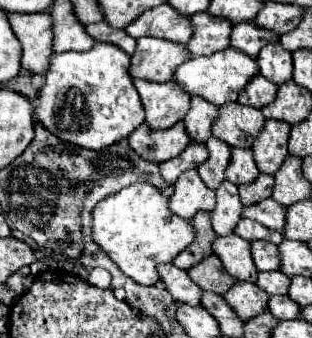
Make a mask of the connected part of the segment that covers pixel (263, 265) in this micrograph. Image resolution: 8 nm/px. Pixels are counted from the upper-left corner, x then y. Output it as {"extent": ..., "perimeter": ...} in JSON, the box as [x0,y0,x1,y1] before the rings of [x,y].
{"extent":[251,241,279,271],"perimeter":[[[269,241],[251,243],[251,253],[259,271],[277,271],[279,269],[279,247]]]}

